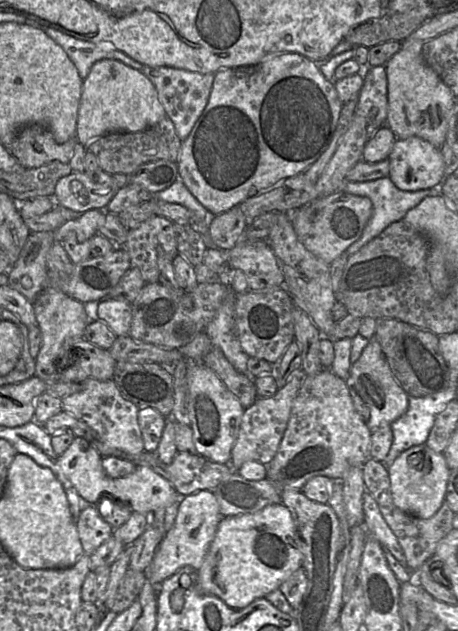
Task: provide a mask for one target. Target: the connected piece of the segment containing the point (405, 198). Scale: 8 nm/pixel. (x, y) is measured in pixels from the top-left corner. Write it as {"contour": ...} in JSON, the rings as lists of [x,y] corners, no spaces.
{"contour":[[[383,177],[370,181],[346,182],[345,185],[343,185],[342,191],[366,197],[370,199],[372,203],[372,215],[369,218],[362,235],[345,251],[348,256],[351,256],[369,241],[380,235],[380,233],[391,223],[400,221],[410,209],[418,205],[424,198],[431,195],[440,195],[441,185],[435,186],[431,189],[403,191],[397,188],[389,177]]]}

